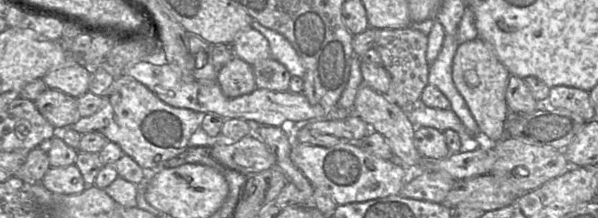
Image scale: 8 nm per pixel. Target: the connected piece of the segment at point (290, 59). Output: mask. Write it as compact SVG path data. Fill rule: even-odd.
M253 20L251 27L263 34L268 40L271 58L283 64L292 76L298 76L303 79L305 74L304 66L288 40L282 34L261 25L256 20Z

